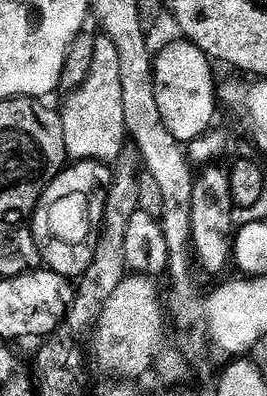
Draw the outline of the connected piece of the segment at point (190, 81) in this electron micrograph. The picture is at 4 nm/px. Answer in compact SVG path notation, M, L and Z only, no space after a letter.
M180 42L169 43L161 52L156 52L153 61L153 88L159 113L167 129L182 145L188 145L214 126L213 114L219 108L219 87L213 84L214 64L209 56L194 43Z

